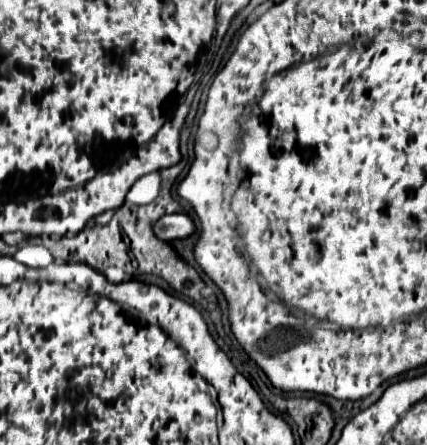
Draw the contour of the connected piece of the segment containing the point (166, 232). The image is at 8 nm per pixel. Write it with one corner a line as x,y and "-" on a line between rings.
175,213
175,215
165,215
155,223
155,235
163,241
173,241
173,239
185,239
195,233
195,223
189,215
185,213

